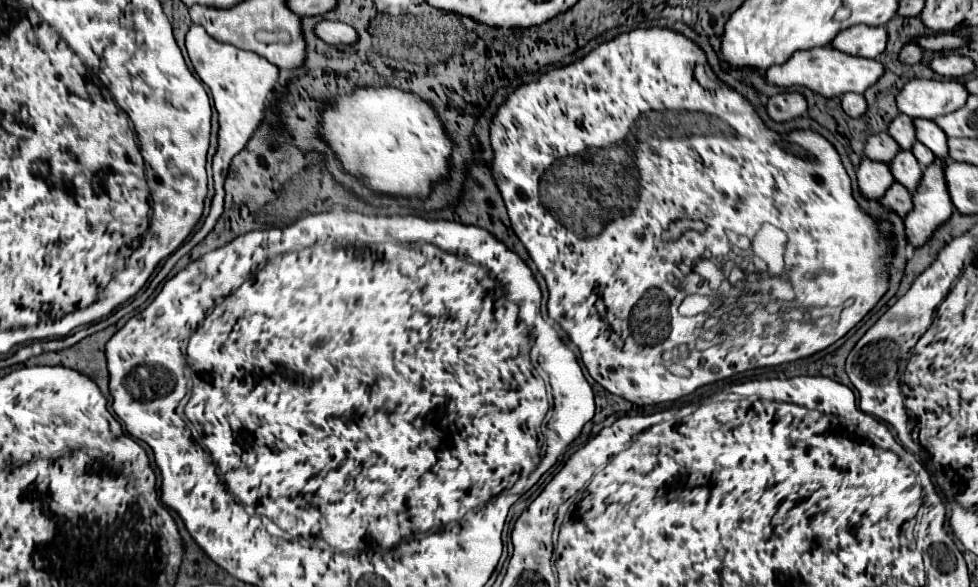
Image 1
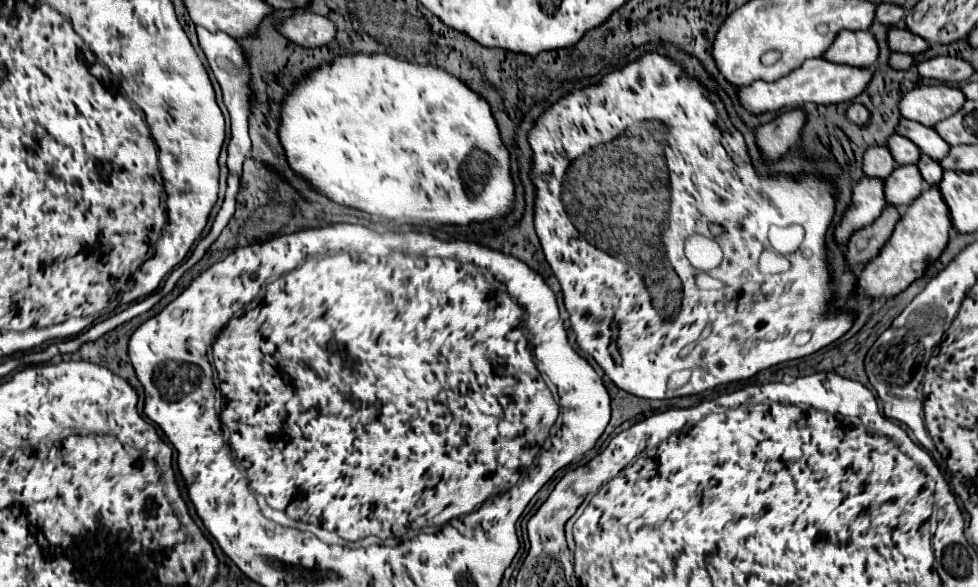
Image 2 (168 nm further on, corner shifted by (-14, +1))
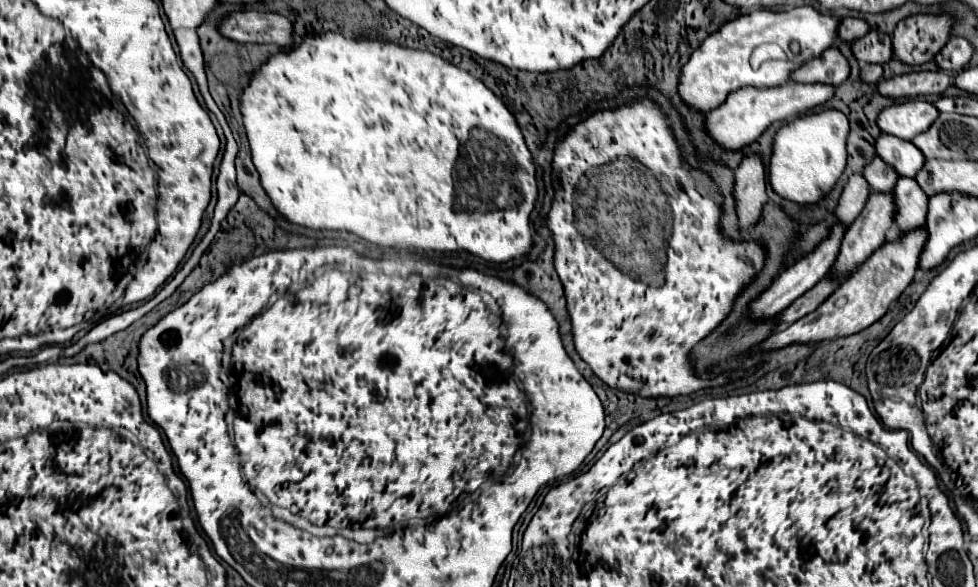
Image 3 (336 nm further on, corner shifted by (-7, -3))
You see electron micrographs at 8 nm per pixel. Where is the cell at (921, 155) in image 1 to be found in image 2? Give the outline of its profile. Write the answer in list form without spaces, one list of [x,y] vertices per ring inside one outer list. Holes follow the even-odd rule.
[[[922,155],[920,161],[918,161],[918,169],[920,169],[920,173],[922,173],[922,177],[924,177],[924,181],[926,181],[928,185],[940,183],[940,179],[942,179],[942,167],[940,167],[940,161],[928,159],[926,155]]]

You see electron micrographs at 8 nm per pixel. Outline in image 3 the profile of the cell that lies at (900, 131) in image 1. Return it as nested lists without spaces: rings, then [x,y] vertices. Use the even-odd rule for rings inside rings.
[[[875,157],[861,173],[869,185],[869,191],[871,193],[889,193],[897,181],[897,175],[895,171],[885,165],[879,157]]]

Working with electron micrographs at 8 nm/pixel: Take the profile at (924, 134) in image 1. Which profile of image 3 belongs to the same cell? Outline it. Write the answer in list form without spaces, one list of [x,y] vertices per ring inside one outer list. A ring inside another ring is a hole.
[[[879,135],[875,141],[875,153],[883,163],[897,171],[897,177],[915,177],[925,163],[925,157],[913,143],[893,135]]]

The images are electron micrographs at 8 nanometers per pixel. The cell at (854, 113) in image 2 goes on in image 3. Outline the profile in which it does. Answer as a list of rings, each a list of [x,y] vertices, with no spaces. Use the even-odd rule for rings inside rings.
[[[825,109],[821,113],[799,115],[783,125],[773,137],[773,151],[769,159],[769,185],[771,189],[793,203],[815,205],[819,203],[843,175],[847,165],[847,133],[849,121],[841,111]]]

